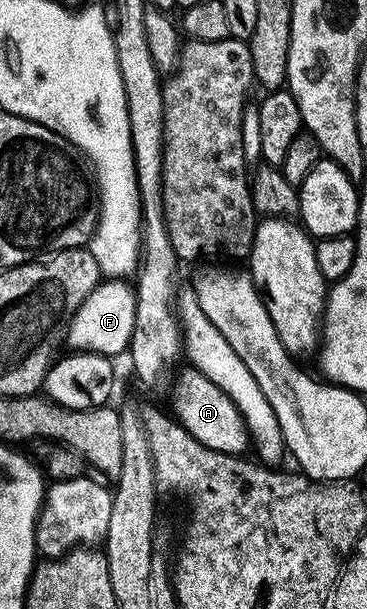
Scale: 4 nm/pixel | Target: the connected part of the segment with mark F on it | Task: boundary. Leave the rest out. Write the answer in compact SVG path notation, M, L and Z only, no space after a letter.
M110 279L95 289L87 301L78 309L73 317L69 318L70 330L66 333L66 341L71 345L71 350L79 353L99 353L101 357L118 359L121 353L125 354L134 339L134 328L136 327L136 315L138 314L138 294L133 288L130 289L125 280Z

